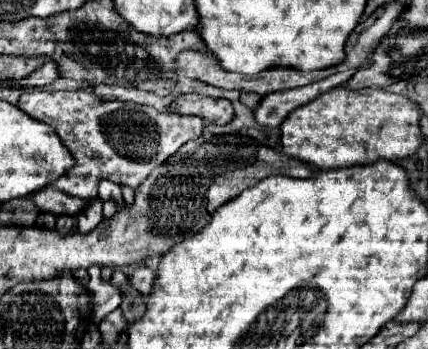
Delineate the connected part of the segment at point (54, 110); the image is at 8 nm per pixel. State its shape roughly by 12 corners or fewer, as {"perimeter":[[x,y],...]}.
{"perimeter":[[26,89],[18,107],[76,159],[52,187],[94,199],[140,183],[204,129],[90,91]]}

